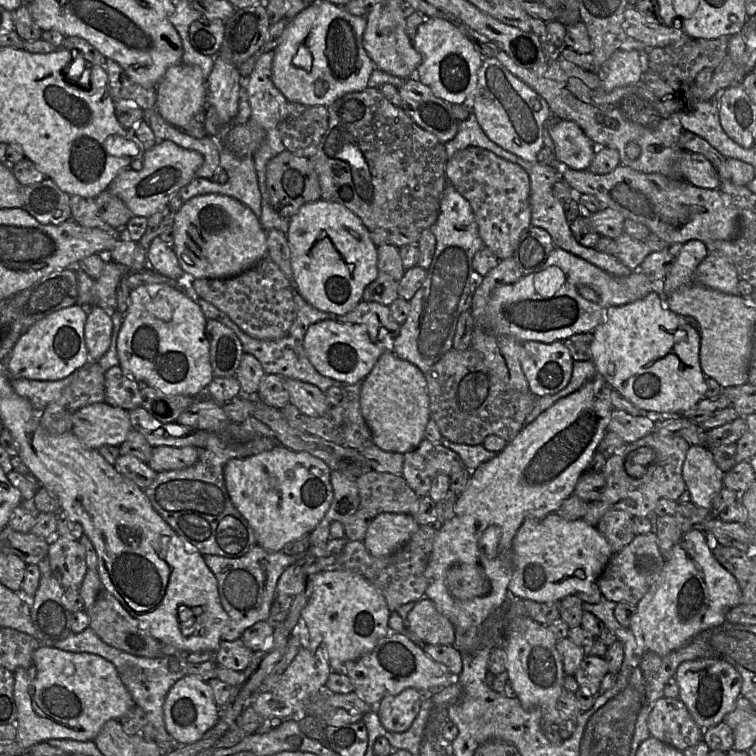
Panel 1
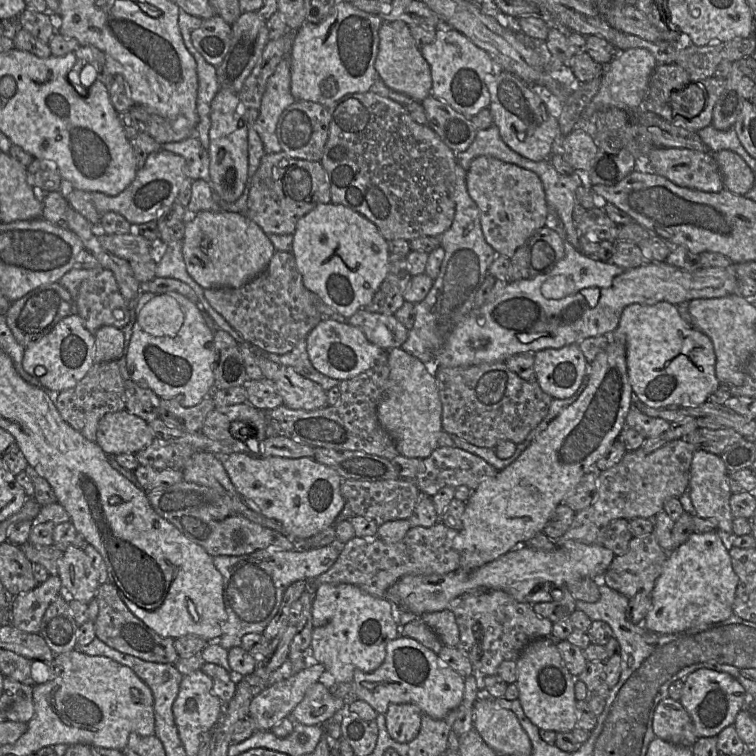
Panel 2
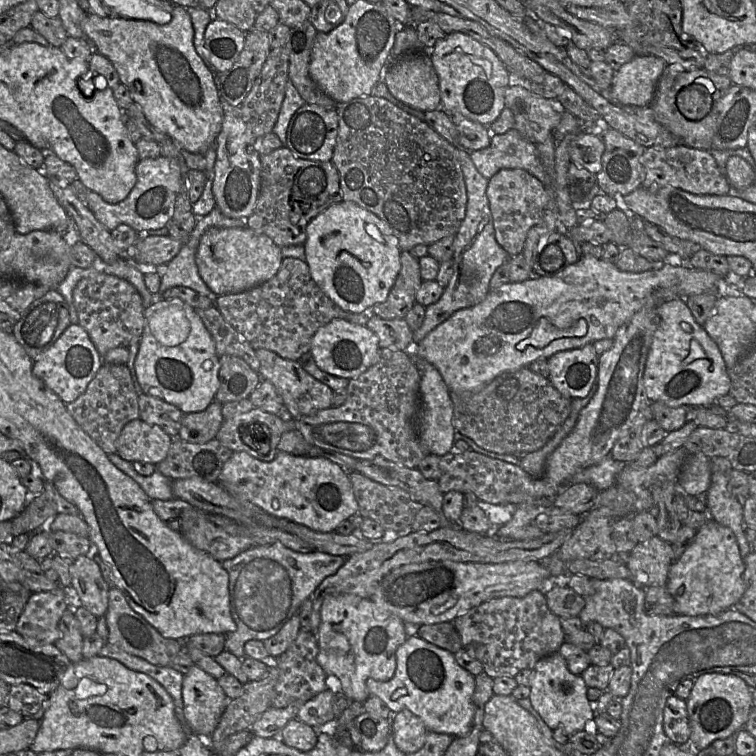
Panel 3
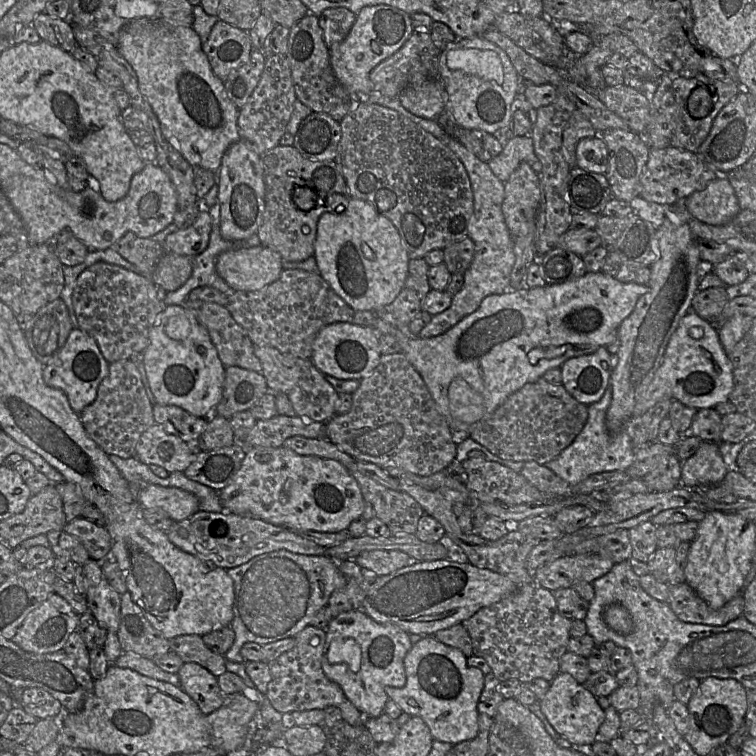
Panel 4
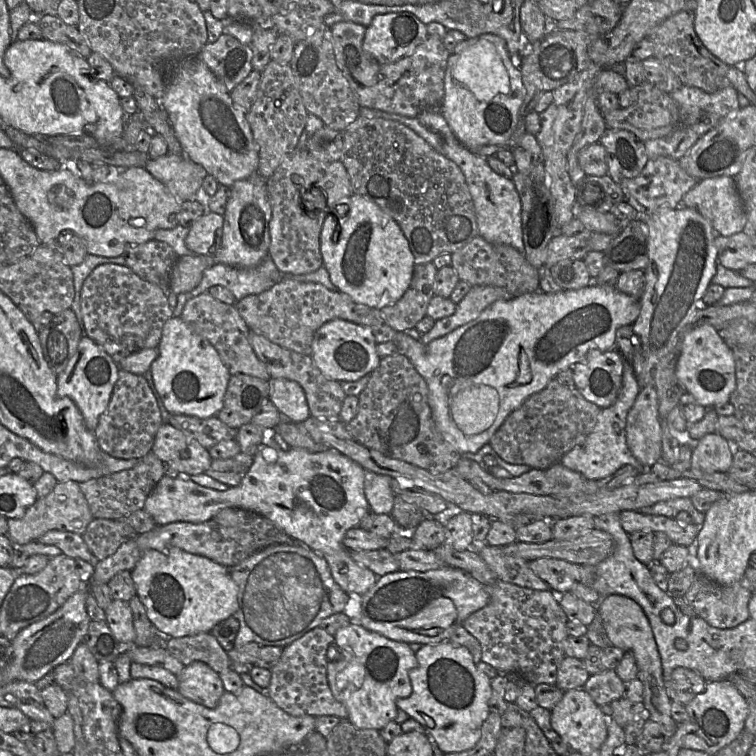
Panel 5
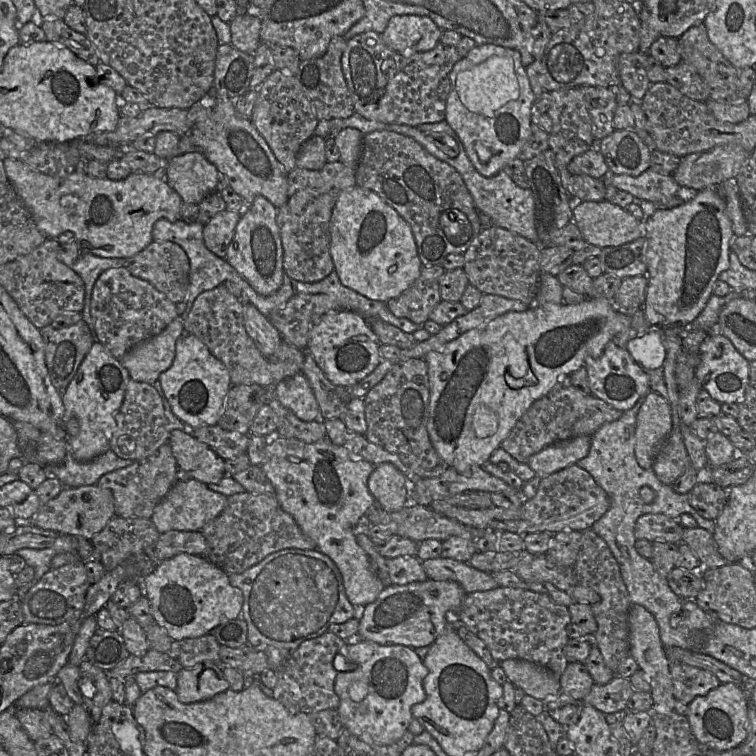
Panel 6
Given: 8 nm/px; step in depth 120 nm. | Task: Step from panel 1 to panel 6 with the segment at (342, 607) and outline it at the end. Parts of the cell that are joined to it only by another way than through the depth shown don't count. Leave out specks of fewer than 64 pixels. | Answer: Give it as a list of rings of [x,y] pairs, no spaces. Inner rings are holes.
[[[363,639],[347,642],[347,658],[355,668],[338,672],[334,690],[340,700],[337,709],[347,730],[372,746],[387,746],[399,741],[413,719],[411,707],[426,698],[423,680],[428,669],[411,647],[379,645]]]

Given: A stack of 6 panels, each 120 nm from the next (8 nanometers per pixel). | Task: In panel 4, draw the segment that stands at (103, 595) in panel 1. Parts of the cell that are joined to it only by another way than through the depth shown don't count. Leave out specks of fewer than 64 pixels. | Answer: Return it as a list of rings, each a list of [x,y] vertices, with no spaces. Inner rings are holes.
[[[127,591],[120,596],[119,627],[116,632],[124,652],[153,659],[170,651],[170,642],[142,614]]]

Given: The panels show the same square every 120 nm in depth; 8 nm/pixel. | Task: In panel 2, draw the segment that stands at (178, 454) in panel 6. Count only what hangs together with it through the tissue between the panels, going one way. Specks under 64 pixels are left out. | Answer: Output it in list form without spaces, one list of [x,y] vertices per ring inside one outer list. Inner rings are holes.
[[[125,410],[104,415],[95,442],[107,455],[135,454],[149,446],[155,436],[148,423]]]

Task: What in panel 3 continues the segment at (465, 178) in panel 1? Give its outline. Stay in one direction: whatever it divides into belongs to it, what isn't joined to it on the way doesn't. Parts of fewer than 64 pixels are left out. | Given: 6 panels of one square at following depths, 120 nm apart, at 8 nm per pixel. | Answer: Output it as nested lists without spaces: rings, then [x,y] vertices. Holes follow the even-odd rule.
[[[501,169],[488,179],[486,194],[493,217],[495,238],[510,255],[522,254],[529,230],[538,224],[548,203],[548,188],[523,169]]]

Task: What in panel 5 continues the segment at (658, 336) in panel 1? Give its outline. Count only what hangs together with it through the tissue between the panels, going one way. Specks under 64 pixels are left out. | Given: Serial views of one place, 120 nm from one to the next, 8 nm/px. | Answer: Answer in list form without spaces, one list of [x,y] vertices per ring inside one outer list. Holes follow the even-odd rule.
[[[696,325],[688,329],[681,339],[676,376],[686,392],[691,394],[698,404],[713,408],[715,405],[726,403],[736,388],[733,350],[713,326]],[[645,386],[627,414],[628,448],[645,468],[661,460],[662,428],[658,406],[655,386]]]

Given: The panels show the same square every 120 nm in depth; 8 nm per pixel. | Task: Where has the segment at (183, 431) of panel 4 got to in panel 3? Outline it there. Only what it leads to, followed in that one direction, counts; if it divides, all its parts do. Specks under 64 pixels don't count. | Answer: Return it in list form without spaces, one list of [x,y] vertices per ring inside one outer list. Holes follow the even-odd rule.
[[[142,393],[138,396],[139,419],[159,426],[173,439],[177,438],[184,413],[164,400]]]

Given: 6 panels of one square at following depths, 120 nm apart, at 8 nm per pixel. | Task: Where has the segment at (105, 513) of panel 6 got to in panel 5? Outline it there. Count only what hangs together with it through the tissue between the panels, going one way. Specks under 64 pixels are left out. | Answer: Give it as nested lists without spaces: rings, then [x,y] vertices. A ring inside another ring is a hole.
[[[74,481],[57,482],[53,490],[45,497],[38,498],[22,518],[8,519],[7,536],[13,545],[36,541],[52,530],[67,531],[82,536],[93,519],[78,483]]]

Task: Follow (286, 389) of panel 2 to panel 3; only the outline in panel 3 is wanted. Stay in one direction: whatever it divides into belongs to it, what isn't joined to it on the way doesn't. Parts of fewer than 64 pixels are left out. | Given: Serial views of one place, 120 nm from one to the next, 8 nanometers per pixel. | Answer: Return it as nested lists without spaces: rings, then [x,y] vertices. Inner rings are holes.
[[[259,348],[254,350],[260,363],[260,376],[274,385],[292,418],[312,415],[333,406],[334,391],[306,372],[299,361],[285,359],[267,349]]]

